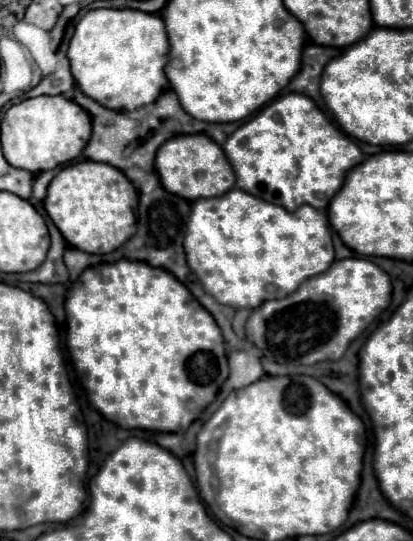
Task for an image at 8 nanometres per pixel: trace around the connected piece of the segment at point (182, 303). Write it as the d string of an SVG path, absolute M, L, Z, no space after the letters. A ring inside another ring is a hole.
M133 260L91 266L71 288L65 312L67 350L74 368L83 370L89 402L121 428L185 434L229 376L217 322L163 268ZM125 296L133 296L129 312Z

